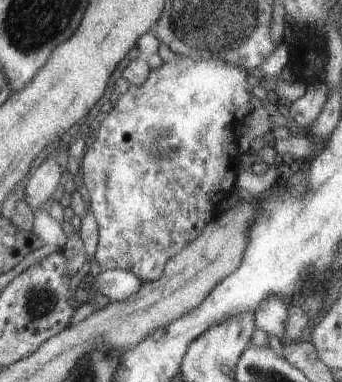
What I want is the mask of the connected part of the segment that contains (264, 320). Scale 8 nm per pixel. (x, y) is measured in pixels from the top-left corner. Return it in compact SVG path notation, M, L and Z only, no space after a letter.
M277 295L262 300L254 312L256 328L263 329L267 334L278 338L282 337L285 334L285 324L288 319L287 310L288 303Z

